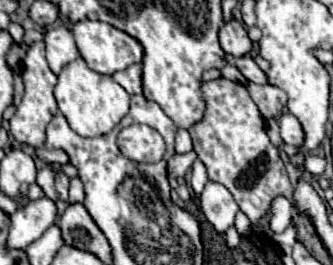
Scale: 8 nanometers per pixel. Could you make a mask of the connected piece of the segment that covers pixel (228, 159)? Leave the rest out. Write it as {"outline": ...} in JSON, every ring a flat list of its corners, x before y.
{"outline":[[226,78,206,82,202,86,202,98,206,102,204,118,188,130,194,150,204,162,208,178,212,182,224,184,250,222,258,222,268,212,270,200,274,196,292,196,292,184,288,180,280,152,270,144,264,130,264,118,240,82]]}

